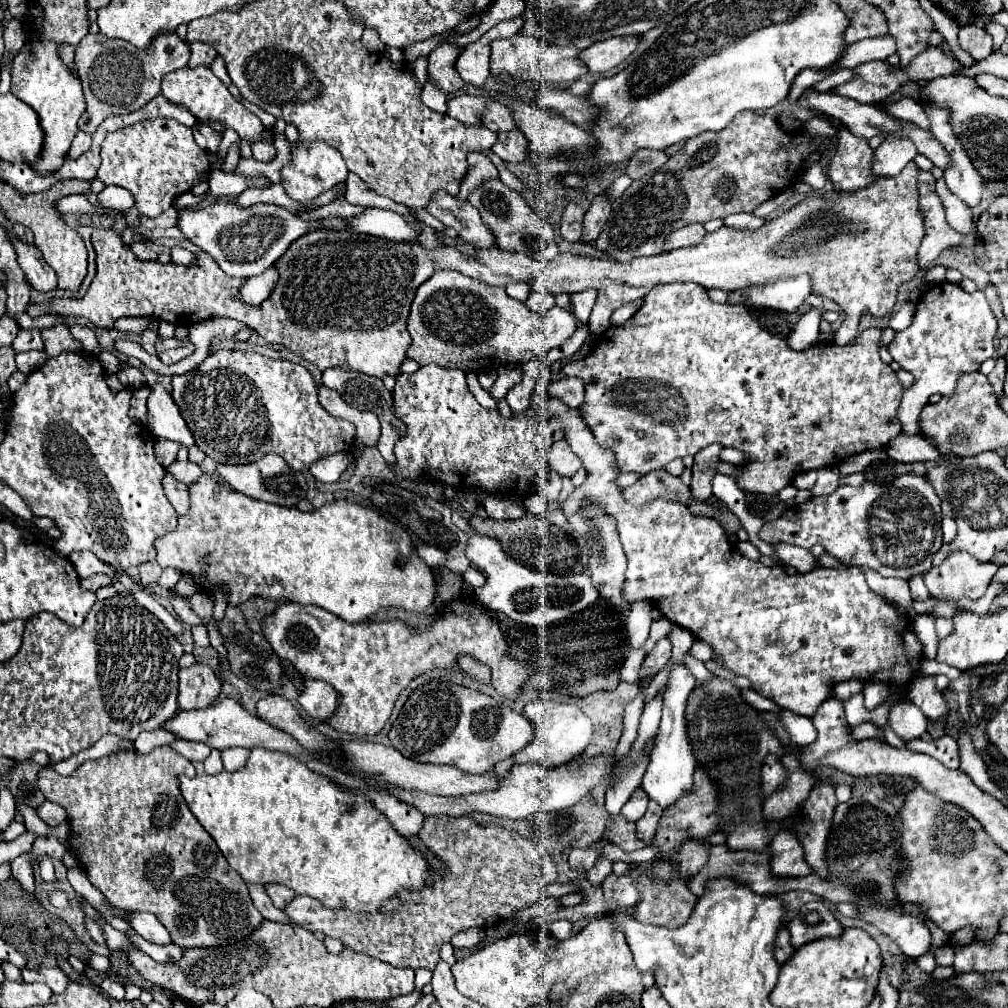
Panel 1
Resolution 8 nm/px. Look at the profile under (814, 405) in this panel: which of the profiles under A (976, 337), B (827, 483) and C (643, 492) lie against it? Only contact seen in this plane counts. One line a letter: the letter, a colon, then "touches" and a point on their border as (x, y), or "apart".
A: touches (896, 411)
B: touches (827, 465)
C: touches (652, 470)

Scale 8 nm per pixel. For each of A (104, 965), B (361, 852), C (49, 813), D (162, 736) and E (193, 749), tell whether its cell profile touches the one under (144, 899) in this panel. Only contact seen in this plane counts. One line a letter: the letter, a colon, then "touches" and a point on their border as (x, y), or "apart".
A: apart
B: touches (204, 828)
C: touches (60, 806)
D: touches (152, 749)
E: touches (180, 753)

